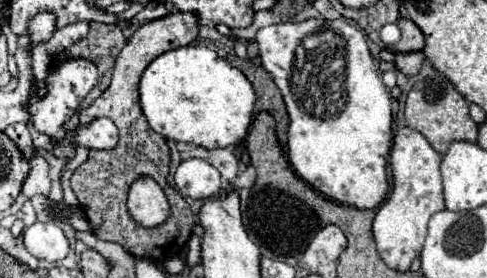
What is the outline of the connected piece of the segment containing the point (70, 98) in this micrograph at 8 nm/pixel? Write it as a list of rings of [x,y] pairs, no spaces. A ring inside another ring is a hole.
[[[68,59],[68,61],[60,61],[60,63],[52,63],[48,67],[48,95],[44,99],[36,97],[36,89],[32,87],[30,99],[28,99],[28,113],[34,119],[34,127],[40,133],[50,135],[52,139],[64,139],[64,129],[62,125],[68,121],[68,117],[72,117],[76,113],[76,107],[80,105],[80,101],[86,97],[86,93],[98,83],[98,69],[92,61],[86,59]]]

